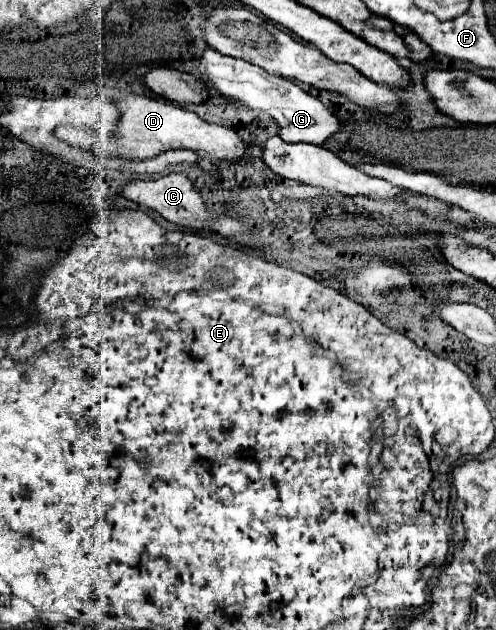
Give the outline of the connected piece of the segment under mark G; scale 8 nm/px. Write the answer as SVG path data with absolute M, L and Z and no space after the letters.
M211 48L203 50L203 54L197 56L197 62L197 72L201 76L207 76L207 82L211 82L221 96L241 102L251 110L263 110L271 114L275 122L281 126L279 136L285 142L309 142L319 146L339 130L339 120L333 116L333 112L327 106L323 106L321 100L303 92L295 82L287 78L267 74L251 62L223 56Z

